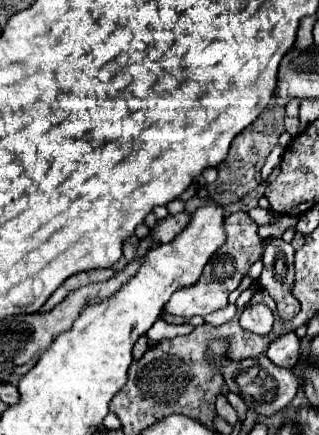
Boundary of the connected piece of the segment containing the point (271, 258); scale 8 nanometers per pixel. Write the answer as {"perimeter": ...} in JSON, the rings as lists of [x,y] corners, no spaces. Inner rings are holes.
{"perimeter":[[[267,238],[267,248],[263,254],[263,272],[259,276],[259,286],[269,292],[269,296],[275,300],[279,316],[283,320],[291,320],[299,312],[299,302],[291,294],[293,282],[295,282],[295,266],[293,256],[295,250],[291,244],[285,244],[283,240],[271,240]]]}

